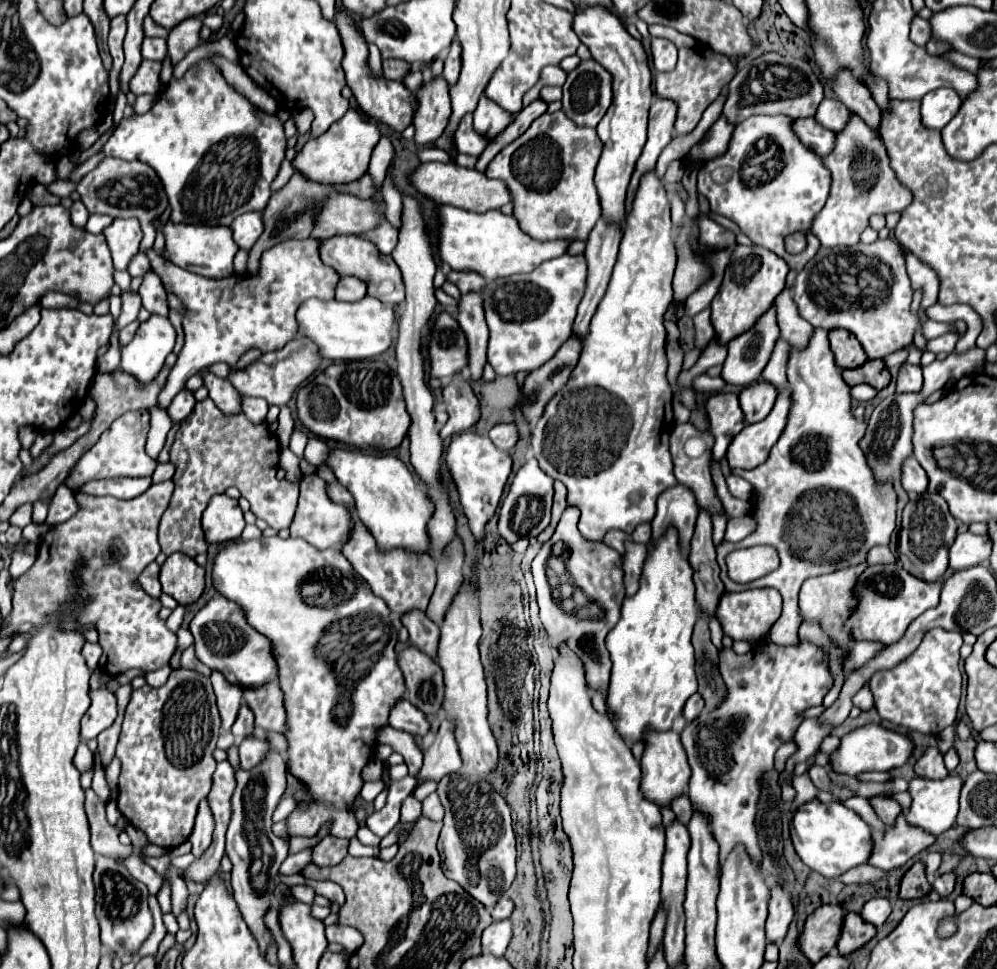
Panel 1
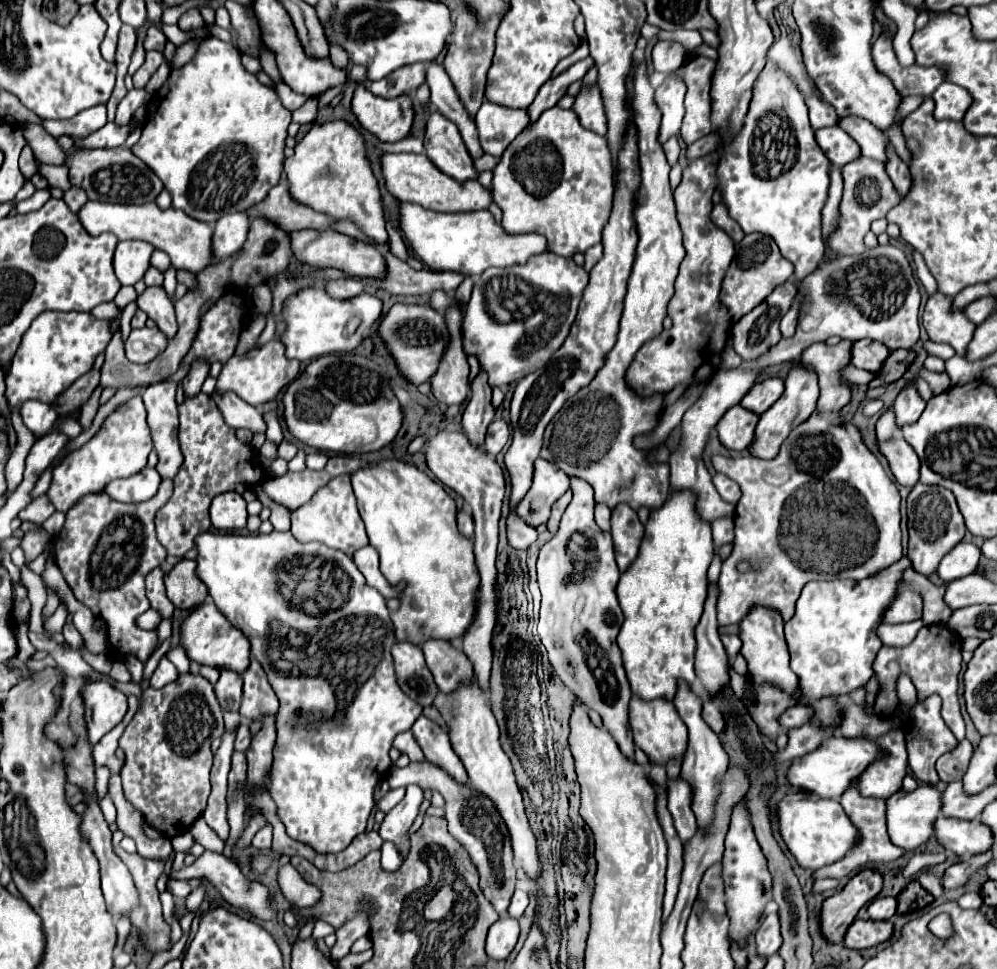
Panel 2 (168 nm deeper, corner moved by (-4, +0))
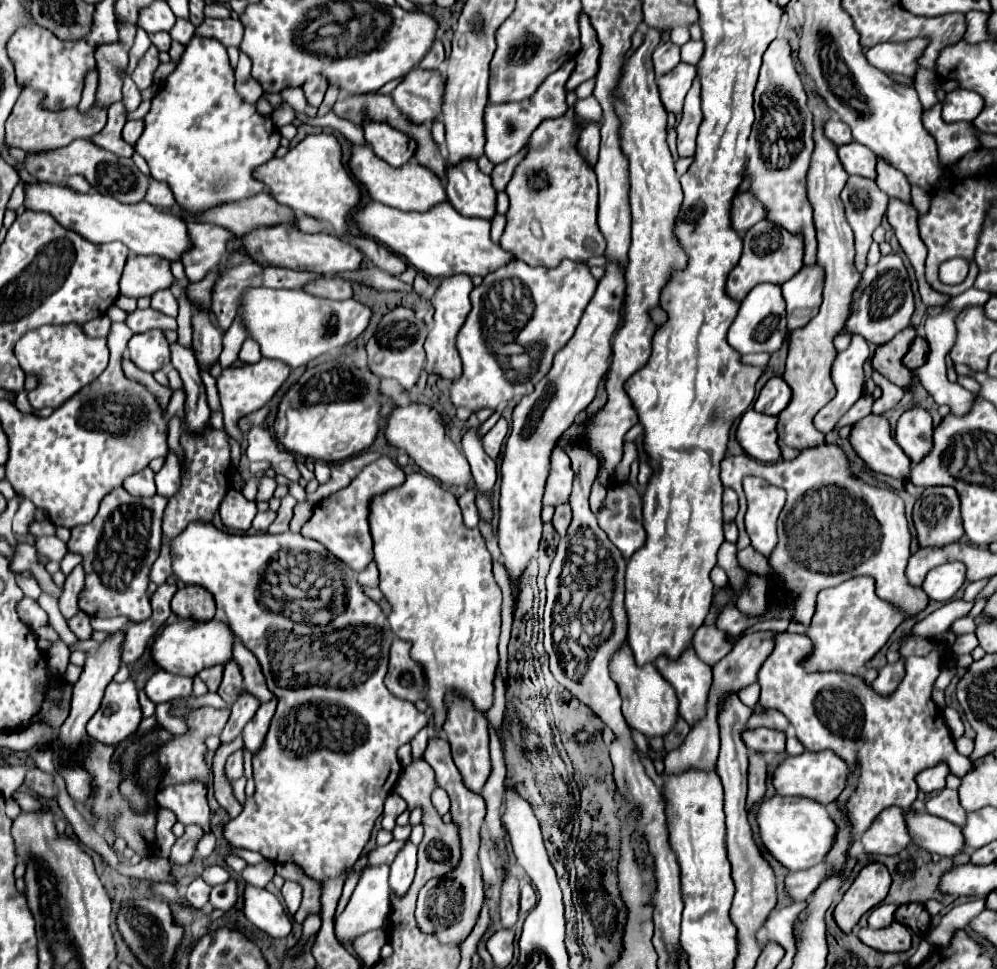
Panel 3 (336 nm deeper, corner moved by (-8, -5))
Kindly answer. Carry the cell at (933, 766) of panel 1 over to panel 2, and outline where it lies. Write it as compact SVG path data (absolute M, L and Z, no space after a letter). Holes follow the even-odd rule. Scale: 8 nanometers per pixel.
M929 695L927 699L917 701L911 707L911 717L913 717L913 723L915 723L915 731L909 735L909 767L915 775L915 779L921 781L921 783L927 783L927 785L937 785L939 783L939 775L935 771L935 761L943 753L949 753L957 747L957 739L947 729L947 725L943 723L943 719L939 715L939 709L941 709L941 697L939 695Z

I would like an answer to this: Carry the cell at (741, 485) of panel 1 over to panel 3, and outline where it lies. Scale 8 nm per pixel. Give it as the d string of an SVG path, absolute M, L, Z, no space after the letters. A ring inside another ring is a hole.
M725 488L725 492L723 492L723 518L733 520L737 514L737 508L739 508L739 502L737 502L735 492L731 488Z

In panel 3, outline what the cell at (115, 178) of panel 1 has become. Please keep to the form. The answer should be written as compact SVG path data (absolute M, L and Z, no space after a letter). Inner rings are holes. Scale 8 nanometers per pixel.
M73 140L69 146L63 146L63 148L29 154L25 168L35 178L47 180L49 184L65 184L65 180L75 174L85 176L91 188L95 188L95 192L111 196L123 204L135 204L135 202L145 200L145 194L149 190L149 176L145 176L131 158L115 156L113 152L99 148L91 140Z

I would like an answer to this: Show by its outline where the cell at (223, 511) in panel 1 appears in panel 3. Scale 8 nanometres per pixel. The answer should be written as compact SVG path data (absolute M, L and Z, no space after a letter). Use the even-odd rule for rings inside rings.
M233 488L227 492L227 496L219 508L219 516L221 516L223 526L233 528L233 530L243 530L243 532L251 528L255 514L257 514L255 502L247 500L241 492L237 492Z

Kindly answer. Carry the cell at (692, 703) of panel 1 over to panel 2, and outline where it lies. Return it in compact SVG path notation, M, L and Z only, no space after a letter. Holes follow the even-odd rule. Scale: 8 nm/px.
M705 703L703 705L703 719L715 733L721 735L725 731L725 727L723 727L725 719L723 719L723 715L721 715L721 711L719 711L719 707L715 703Z

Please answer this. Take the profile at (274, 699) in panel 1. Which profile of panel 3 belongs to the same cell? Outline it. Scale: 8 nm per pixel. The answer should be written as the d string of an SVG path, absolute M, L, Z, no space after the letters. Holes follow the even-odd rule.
M235 640L235 656L233 656L233 660L239 664L239 668L241 668L241 672L243 672L245 690L251 692L251 696L255 696L261 704L265 704L267 700L275 698L275 696L267 690L265 676L263 676L263 672L261 672L259 662L257 662L255 656L243 646L241 640Z

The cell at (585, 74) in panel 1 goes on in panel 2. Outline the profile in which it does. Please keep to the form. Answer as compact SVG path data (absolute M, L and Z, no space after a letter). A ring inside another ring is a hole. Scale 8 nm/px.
M581 89L581 93L575 99L573 111L579 115L583 127L587 127L589 131L603 135L603 131L607 131L607 127L603 127L603 103L599 103L599 91L593 89Z

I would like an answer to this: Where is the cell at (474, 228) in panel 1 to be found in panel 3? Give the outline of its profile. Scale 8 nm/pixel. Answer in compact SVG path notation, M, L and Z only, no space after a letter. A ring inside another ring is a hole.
M371 202L353 214L365 236L385 244L395 254L403 256L413 268L427 276L487 276L489 272L509 264L515 256L505 252L489 236L489 220L469 218L459 214L449 202L431 208L429 212L399 212L397 208Z

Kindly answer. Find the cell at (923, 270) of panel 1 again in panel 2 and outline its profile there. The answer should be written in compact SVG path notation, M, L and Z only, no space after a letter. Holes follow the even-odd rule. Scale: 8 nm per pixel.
M933 293L925 305L923 327L931 341L951 345L957 355L967 353L967 345L973 339L975 323L965 315L965 309L953 309L953 297Z

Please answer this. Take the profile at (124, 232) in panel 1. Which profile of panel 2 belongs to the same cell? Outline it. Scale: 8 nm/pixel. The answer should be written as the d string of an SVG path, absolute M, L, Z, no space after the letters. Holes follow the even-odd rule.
M119 241L115 251L115 275L121 285L135 285L151 267L155 247L139 241Z

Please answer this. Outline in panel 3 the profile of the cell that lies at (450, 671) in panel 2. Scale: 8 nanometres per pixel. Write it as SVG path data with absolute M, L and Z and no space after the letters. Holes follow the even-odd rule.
M447 692L447 724L443 724L443 736L451 744L455 766L459 768L463 782L473 792L481 792L483 784L491 774L489 760L489 734L487 734L487 718L481 712L475 712L463 696L455 696L455 692Z

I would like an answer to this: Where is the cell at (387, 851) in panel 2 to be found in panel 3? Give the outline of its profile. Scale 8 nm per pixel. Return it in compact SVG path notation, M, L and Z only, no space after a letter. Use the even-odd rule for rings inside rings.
M367 866L363 876L359 878L359 884L345 908L345 912L335 922L335 934L339 942L353 944L359 936L381 930L385 920L389 916L389 866Z

